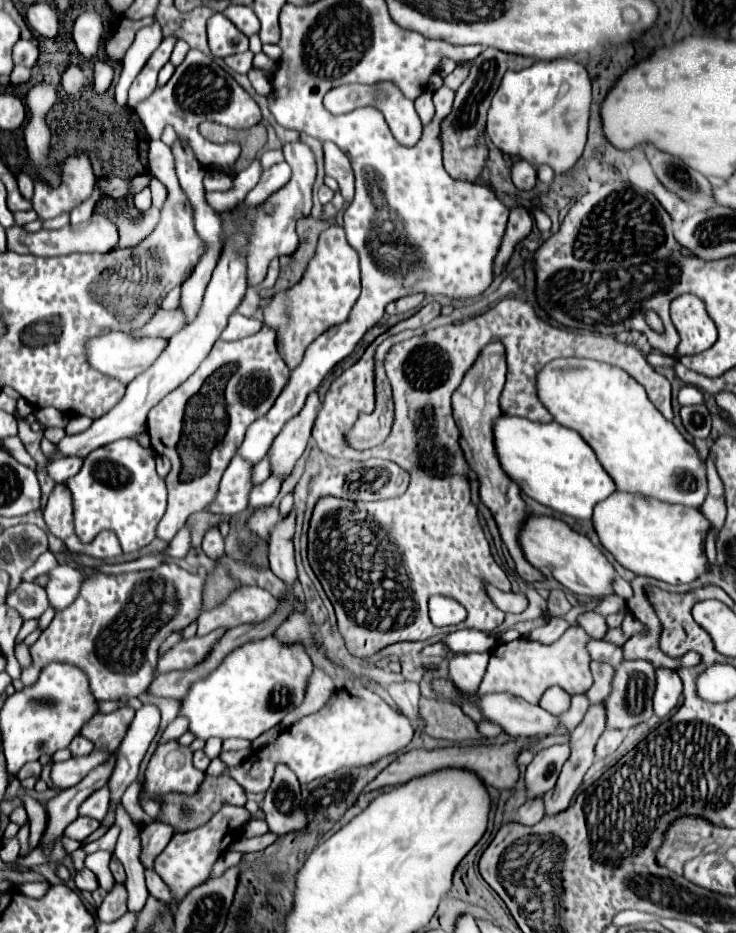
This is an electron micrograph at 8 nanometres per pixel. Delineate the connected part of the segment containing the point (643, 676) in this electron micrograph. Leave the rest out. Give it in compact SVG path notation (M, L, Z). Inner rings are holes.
M624 660L612 680L612 692L606 698L606 726L608 728L618 728L618 730L628 730L640 722L646 722L654 712L652 712L652 696L654 696L654 666L648 660Z

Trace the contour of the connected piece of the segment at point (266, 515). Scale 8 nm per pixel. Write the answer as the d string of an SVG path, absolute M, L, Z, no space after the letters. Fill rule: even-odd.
M262 506L262 508L254 508L250 518L248 518L248 530L258 538L258 540L268 540L270 530L274 528L274 524L280 520L280 512L276 506Z

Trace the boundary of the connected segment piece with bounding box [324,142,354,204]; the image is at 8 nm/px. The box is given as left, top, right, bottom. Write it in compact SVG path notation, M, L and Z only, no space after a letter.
M324 142L324 168L326 168L326 174L340 184L340 194L344 196L346 204L352 202L354 198L352 166L346 154L334 142Z

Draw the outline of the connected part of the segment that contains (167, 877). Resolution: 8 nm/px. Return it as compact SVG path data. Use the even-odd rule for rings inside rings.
M224 804L212 816L212 820L206 826L200 826L200 828L196 828L192 832L186 832L186 834L174 834L172 836L170 844L156 858L154 870L168 884L168 888L170 888L170 892L174 896L174 904L178 904L192 888L200 886L202 882L206 882L210 878L214 862L220 858L220 854L226 850L226 846L242 834L242 828L244 828L244 824L248 824L250 818L252 816L244 806Z

